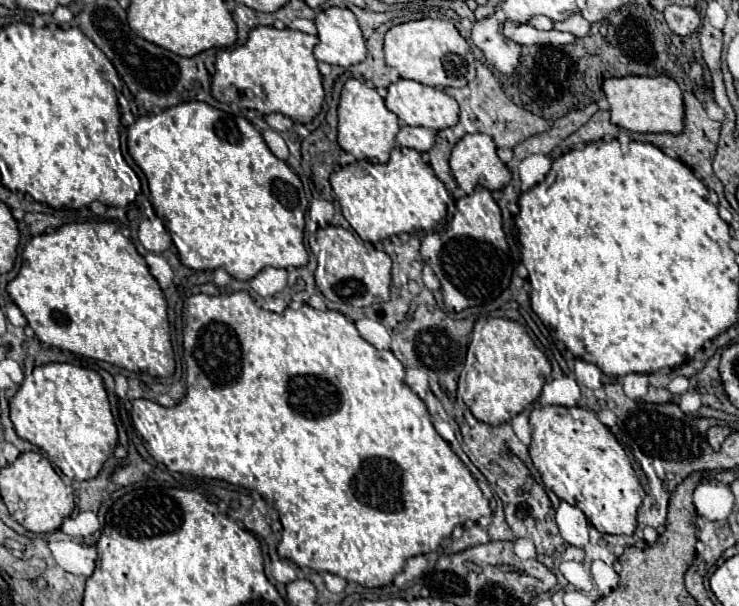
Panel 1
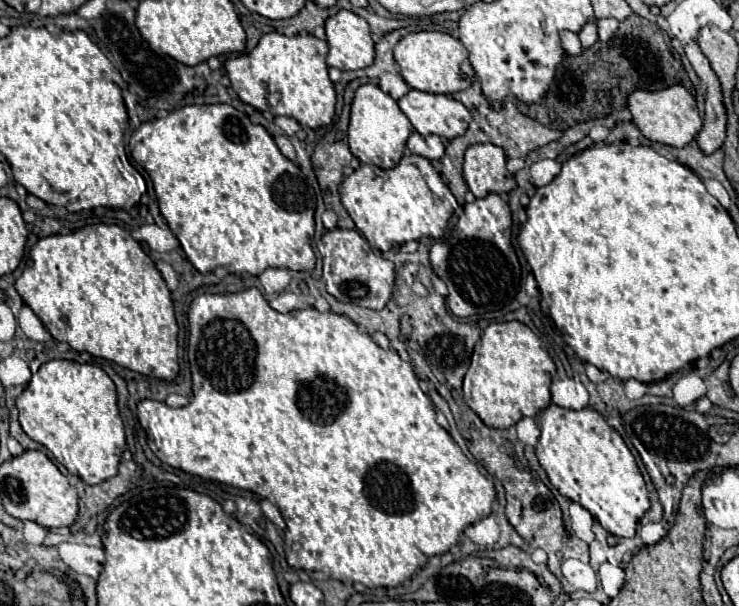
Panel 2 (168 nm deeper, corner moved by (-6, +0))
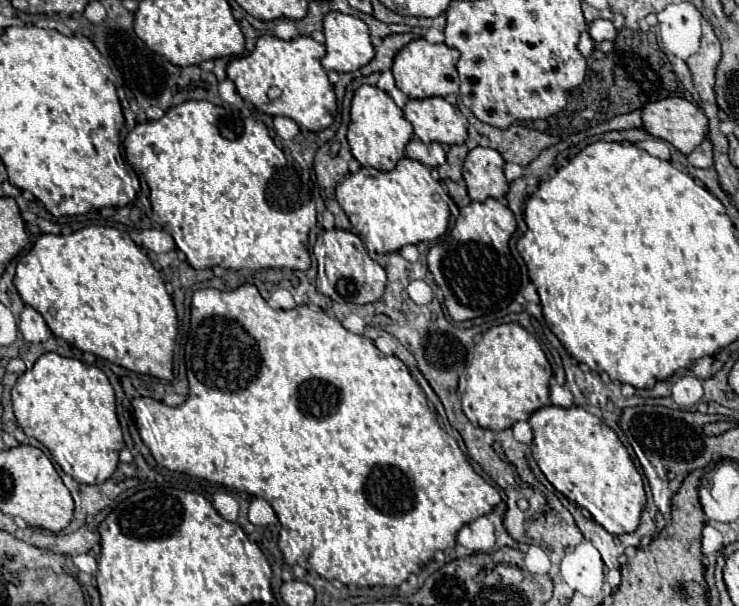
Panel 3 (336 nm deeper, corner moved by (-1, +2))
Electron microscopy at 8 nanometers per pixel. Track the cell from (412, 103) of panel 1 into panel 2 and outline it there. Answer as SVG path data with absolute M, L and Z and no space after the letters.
M410 89L398 101L398 107L420 135L438 135L442 139L462 135L472 119L468 109L452 95L424 93L418 89Z

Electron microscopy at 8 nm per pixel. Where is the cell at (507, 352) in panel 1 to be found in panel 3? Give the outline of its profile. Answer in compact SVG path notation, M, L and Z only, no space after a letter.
M503 323L485 331L481 341L466 355L465 374L459 378L458 391L462 410L473 425L491 431L509 429L517 421L527 421L537 409L551 405L551 365L535 337L519 323Z

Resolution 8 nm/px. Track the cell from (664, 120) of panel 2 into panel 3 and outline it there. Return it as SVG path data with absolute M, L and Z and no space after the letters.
M667 97L657 103L649 103L643 107L643 127L647 133L651 133L657 139L663 139L671 143L675 149L679 149L683 155L689 155L709 133L709 119L705 113L681 97Z

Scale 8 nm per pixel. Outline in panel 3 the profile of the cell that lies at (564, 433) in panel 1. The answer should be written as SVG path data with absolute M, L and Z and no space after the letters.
M543 407L529 417L533 429L533 457L547 481L591 513L613 535L633 533L645 509L643 479L615 431L583 407Z

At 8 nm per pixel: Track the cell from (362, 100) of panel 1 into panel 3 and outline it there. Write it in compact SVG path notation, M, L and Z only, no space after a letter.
M361 85L355 91L351 103L351 123L347 131L347 141L353 157L363 167L375 167L379 171L391 171L401 157L405 157L405 147L413 139L413 125L405 119L403 111L395 101L381 89L373 85Z

